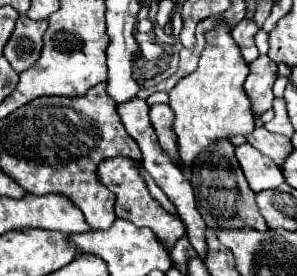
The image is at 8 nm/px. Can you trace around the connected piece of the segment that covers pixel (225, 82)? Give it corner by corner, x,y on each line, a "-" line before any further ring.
220,22
214,30
206,32
206,48
200,56
198,68
170,90
168,106
174,112
172,130
176,134
178,156
182,162
180,168
184,172
194,166
194,158
198,158
202,150
208,150
218,140
232,138
238,134
248,136
254,130
250,102
242,88
246,76
248,66
230,36
230,28

